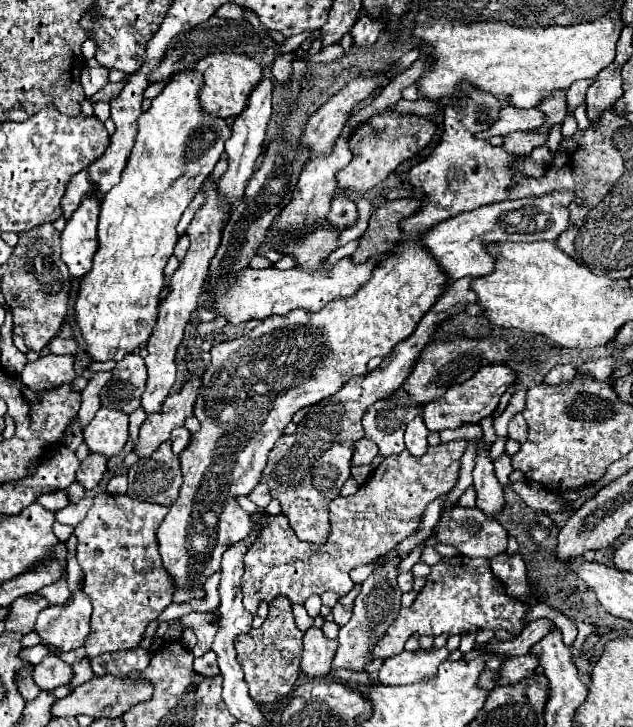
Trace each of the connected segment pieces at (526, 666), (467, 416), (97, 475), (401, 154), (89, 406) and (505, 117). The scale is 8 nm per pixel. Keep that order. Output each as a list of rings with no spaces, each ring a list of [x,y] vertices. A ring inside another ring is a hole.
[[[526,653],[522,657],[512,657],[506,659],[502,669],[500,669],[500,677],[498,677],[498,685],[510,685],[510,683],[518,683],[528,679],[534,669],[538,667],[538,657],[534,653]]]
[[[508,365],[482,367],[474,373],[472,379],[468,379],[460,385],[452,385],[442,397],[438,397],[436,401],[426,403],[424,413],[422,413],[424,423],[430,431],[444,431],[444,429],[462,427],[466,423],[480,423],[480,419],[494,413],[494,409],[498,407],[498,399],[514,383],[516,383],[516,373]]]
[[[92,453],[92,455],[88,455],[88,457],[80,463],[74,481],[80,483],[86,491],[90,491],[90,489],[98,487],[98,483],[100,483],[102,477],[104,477],[104,471],[106,471],[106,461],[104,461],[100,455]]]
[[[386,111],[380,117],[372,117],[368,125],[362,125],[350,137],[350,149],[354,157],[350,165],[338,173],[338,185],[346,191],[366,193],[368,189],[382,183],[402,161],[422,151],[432,141],[434,131],[436,125],[428,117],[418,117],[418,115],[398,113],[398,111]]]
[[[100,371],[100,373],[96,373],[96,375],[88,381],[86,389],[82,391],[82,407],[80,407],[80,411],[78,411],[78,417],[80,417],[80,425],[82,425],[82,427],[88,425],[88,421],[90,421],[90,419],[96,415],[96,411],[100,409],[100,389],[108,383],[110,377],[112,377],[110,371]]]
[[[506,107],[500,111],[500,121],[492,125],[488,131],[478,133],[482,139],[490,139],[494,135],[508,135],[514,131],[528,131],[536,129],[544,123],[544,113],[540,109],[518,109],[518,107]]]

